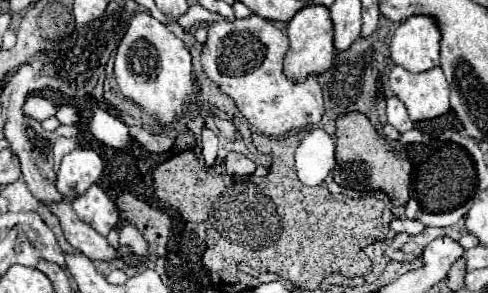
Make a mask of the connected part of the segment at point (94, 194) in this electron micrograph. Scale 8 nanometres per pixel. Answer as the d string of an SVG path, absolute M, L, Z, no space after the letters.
M91 185L83 197L75 197L75 201L71 201L71 207L83 223L91 225L103 237L107 237L109 229L113 229L119 219L115 203L99 185Z

